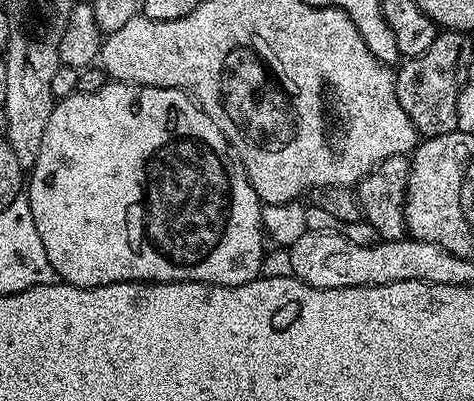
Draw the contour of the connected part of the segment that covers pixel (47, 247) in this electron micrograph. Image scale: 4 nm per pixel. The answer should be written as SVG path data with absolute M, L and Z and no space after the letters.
M107 83L102 86L100 90L93 91L92 94L74 92L71 97L61 98L61 100L55 104L52 115L48 119L48 127L44 127L44 143L40 143L40 155L36 159L34 168L29 170L28 196L30 198L30 206L32 207L32 219L36 219L36 231L40 231L40 243L44 243L44 251L48 251L48 263L52 263L55 274L67 285L75 285L81 289L91 289L92 287L111 285L112 283L120 283L121 281L148 281L151 283L160 281L204 281L207 285L243 285L249 281L255 281L263 272L263 204L259 201L256 191L252 187L252 183L244 171L241 160L236 156L234 150L230 148L230 142L226 140L226 136L220 131L220 127L216 127L216 123L212 123L210 116L208 116L204 110L200 108L198 102L183 89L165 89L164 87L148 87L147 85L119 85L117 83Z

